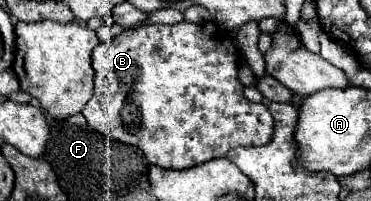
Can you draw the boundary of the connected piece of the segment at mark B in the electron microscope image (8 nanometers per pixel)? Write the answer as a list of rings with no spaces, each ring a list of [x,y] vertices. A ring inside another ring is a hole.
[[[180,22],[180,24],[156,24],[156,26],[140,26],[134,30],[126,30],[120,36],[114,36],[110,42],[102,42],[96,46],[96,52],[92,52],[92,68],[96,72],[94,76],[94,96],[92,100],[86,104],[84,108],[84,118],[88,120],[90,128],[94,128],[96,132],[108,134],[124,144],[130,146],[138,146],[146,160],[150,164],[168,168],[168,170],[184,170],[202,162],[208,162],[212,158],[220,158],[226,156],[228,150],[234,150],[238,146],[264,146],[266,142],[272,140],[274,136],[274,120],[272,114],[268,112],[268,108],[264,104],[254,104],[244,96],[244,86],[238,80],[238,48],[234,48],[234,44],[230,42],[232,36],[224,30],[220,30],[214,22],[202,22],[202,24],[192,24],[192,22]]]

